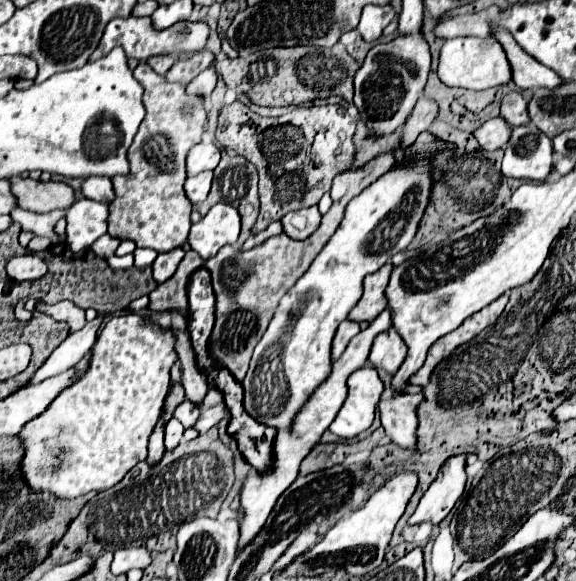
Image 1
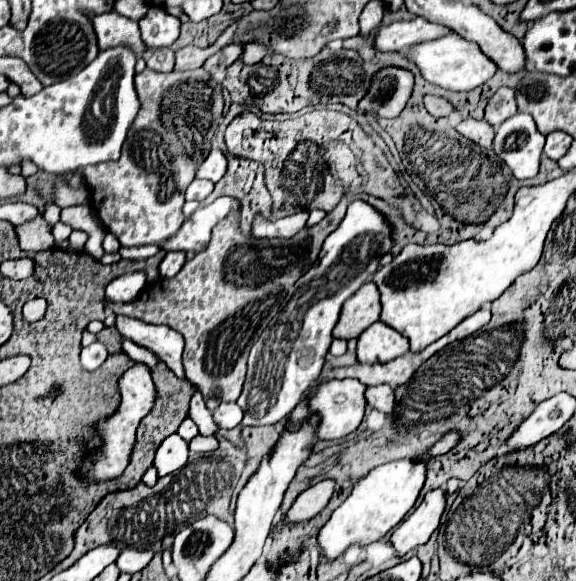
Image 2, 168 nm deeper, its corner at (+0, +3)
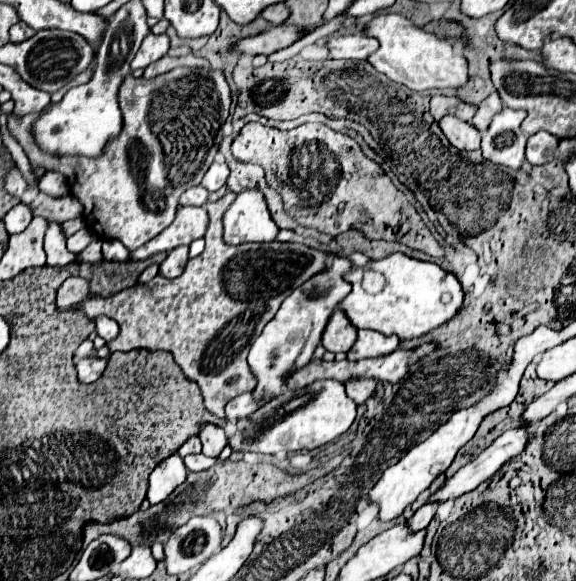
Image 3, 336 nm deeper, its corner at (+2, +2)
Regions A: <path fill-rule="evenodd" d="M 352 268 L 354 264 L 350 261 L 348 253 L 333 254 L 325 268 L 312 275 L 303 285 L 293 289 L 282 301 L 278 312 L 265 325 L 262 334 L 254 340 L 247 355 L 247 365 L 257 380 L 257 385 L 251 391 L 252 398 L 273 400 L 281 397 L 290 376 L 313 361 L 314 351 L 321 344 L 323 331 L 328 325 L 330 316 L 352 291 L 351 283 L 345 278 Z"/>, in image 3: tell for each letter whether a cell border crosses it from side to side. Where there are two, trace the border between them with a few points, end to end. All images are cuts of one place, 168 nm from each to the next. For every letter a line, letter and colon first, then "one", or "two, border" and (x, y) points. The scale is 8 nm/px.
A: one

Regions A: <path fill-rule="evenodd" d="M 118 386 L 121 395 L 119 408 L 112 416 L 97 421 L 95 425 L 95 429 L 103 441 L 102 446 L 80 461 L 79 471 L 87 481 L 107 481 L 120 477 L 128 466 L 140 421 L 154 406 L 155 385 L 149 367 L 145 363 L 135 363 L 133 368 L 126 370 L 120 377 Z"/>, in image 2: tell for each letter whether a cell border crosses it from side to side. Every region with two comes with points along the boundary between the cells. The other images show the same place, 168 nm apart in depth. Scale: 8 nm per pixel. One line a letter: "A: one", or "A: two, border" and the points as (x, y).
A: one

